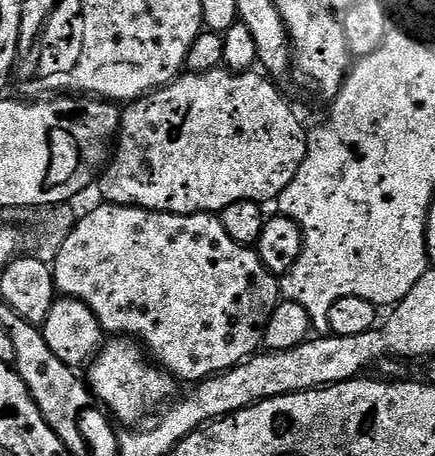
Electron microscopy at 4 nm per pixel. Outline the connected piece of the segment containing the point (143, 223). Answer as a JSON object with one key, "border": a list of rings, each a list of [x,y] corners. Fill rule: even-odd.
{"border":[[[100,202],[100,205],[93,212],[88,212],[85,216],[83,213],[77,219],[73,229],[69,232],[69,236],[62,242],[57,258],[50,267],[52,277],[56,279],[56,291],[60,296],[73,296],[76,300],[88,304],[90,310],[94,310],[100,327],[104,329],[105,333],[119,334],[124,338],[135,338],[167,371],[181,381],[199,382],[206,380],[209,376],[225,372],[226,369],[233,368],[235,364],[240,364],[243,360],[249,360],[251,356],[257,355],[264,342],[266,326],[282,299],[277,273],[264,266],[260,260],[259,252],[253,250],[249,245],[234,242],[234,238],[230,238],[230,234],[226,234],[226,226],[222,226],[219,215],[210,212],[195,212],[189,216],[183,216],[182,214],[135,208],[129,204]]]}

